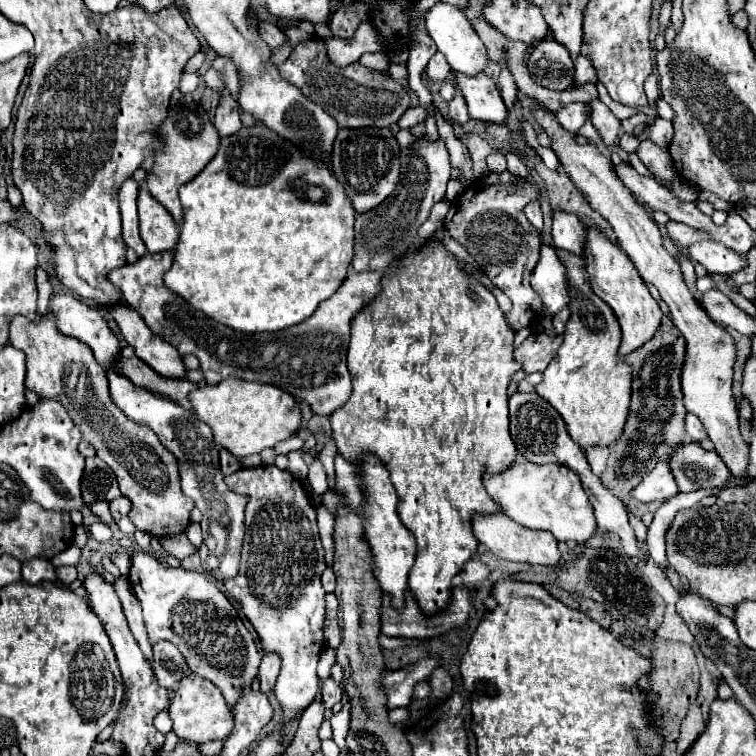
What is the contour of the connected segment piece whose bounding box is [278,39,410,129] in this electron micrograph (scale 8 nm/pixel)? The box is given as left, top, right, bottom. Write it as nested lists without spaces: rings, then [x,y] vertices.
[[[306,39],[298,43],[292,55],[278,69],[286,81],[294,83],[310,101],[318,103],[328,115],[336,119],[340,127],[350,127],[350,129],[388,127],[396,123],[410,107],[406,91],[390,75],[364,69],[360,63],[352,63],[348,67],[336,67],[328,61],[324,43],[318,39]]]

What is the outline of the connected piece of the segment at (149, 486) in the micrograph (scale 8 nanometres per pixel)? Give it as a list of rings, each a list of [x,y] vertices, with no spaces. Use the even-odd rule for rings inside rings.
[[[50,313],[38,315],[34,321],[26,319],[24,315],[16,315],[10,323],[10,345],[18,347],[26,353],[26,365],[28,365],[26,387],[36,391],[40,397],[52,397],[52,399],[60,401],[70,411],[70,417],[74,419],[74,423],[82,429],[84,441],[94,445],[96,455],[108,467],[112,467],[112,471],[116,473],[116,479],[120,483],[122,495],[126,495],[132,501],[132,511],[128,517],[136,525],[136,529],[150,533],[152,537],[184,533],[190,523],[190,511],[194,509],[194,501],[188,499],[186,495],[182,495],[178,461],[174,459],[174,455],[170,455],[170,451],[166,447],[162,447],[160,439],[150,429],[146,429],[140,423],[134,423],[132,419],[122,415],[122,411],[118,411],[118,407],[114,407],[114,403],[108,395],[106,371],[102,371],[102,367],[98,367],[98,363],[94,363],[94,355],[90,355],[90,347],[86,347],[86,343],[82,343],[78,339],[70,339],[68,335],[62,335],[54,323],[54,315],[50,315]]]

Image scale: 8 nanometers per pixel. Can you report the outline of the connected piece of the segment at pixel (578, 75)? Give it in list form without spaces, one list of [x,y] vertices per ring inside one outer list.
[[[580,54],[575,64],[575,79],[573,87],[577,87],[578,84],[597,81],[598,76],[592,63],[585,56]]]

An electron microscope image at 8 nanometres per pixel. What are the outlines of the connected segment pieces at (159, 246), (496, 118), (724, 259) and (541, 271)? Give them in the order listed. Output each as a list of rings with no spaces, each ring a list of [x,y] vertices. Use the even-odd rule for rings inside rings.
[[[140,187],[138,193],[138,217],[140,235],[150,253],[174,249],[178,241],[178,225],[146,187]]]
[[[488,75],[458,77],[458,89],[464,93],[470,119],[482,123],[506,123],[508,111],[496,83]]]
[[[706,239],[702,243],[692,243],[688,247],[688,255],[692,261],[704,265],[708,273],[718,273],[718,275],[734,273],[748,265],[746,257],[734,253],[728,247],[722,247],[722,243],[714,243],[712,239]]]
[[[542,245],[540,249],[540,261],[534,269],[534,275],[530,279],[534,291],[538,291],[544,311],[550,315],[558,313],[568,305],[568,291],[566,291],[566,277],[564,277],[564,267],[558,261],[556,253],[552,247]]]

